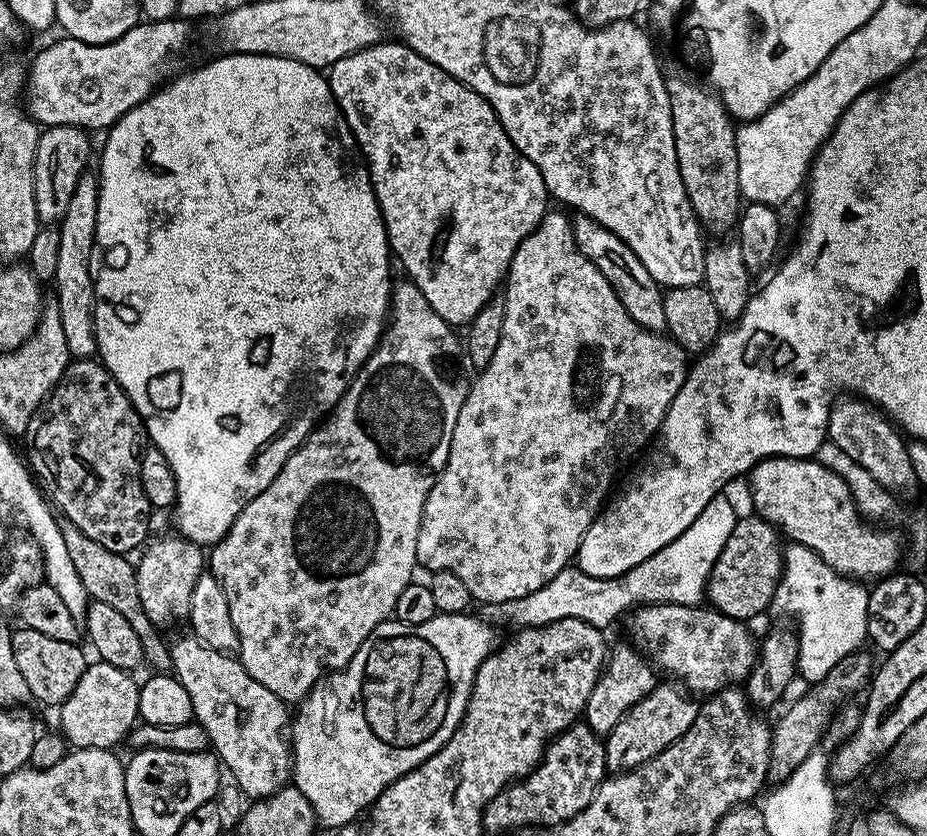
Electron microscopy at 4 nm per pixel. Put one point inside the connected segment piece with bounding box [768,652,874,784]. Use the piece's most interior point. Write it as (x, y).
(795, 736)

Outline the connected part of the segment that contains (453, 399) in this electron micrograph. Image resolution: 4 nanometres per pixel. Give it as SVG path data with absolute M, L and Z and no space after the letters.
M401 278L392 285L392 302L390 315L386 321L384 335L376 343L376 348L366 358L363 366L356 371L356 377L342 394L342 398L324 417L322 423L313 428L308 437L286 458L280 473L254 498L238 518L234 518L234 526L224 538L210 548L210 571L218 578L222 590L226 590L226 602L230 602L230 618L234 622L234 630L238 630L240 646L238 659L240 665L266 690L270 690L285 702L299 702L308 695L313 686L330 672L338 672L351 662L354 654L358 654L358 646L366 642L371 632L384 623L395 613L398 594L413 583L412 571L417 571L416 551L418 550L418 530L422 526L422 510L426 506L426 498L434 486L440 471L446 466L446 458L450 454L450 438L454 438L454 422L458 422L460 407L465 393L460 392L456 384L451 384L440 373L440 356L452 356L458 352L458 336L455 336L453 325L447 324L442 317L426 302L426 294L418 290L414 281Z

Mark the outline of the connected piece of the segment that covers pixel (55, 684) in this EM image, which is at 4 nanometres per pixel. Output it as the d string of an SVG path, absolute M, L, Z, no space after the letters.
M17 627L12 634L14 646L14 662L18 666L18 674L22 674L26 686L30 686L33 701L41 700L44 704L59 706L78 686L78 680L87 670L90 660L84 657L83 647L70 642L58 642L58 638L50 638L50 634L42 634L42 630Z

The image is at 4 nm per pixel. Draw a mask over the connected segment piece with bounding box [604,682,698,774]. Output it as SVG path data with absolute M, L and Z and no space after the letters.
M657 683L654 691L646 694L646 698L633 706L624 715L622 722L618 722L618 726L608 732L604 740L607 771L612 774L630 772L640 764L650 762L650 758L662 754L662 750L678 742L678 738L682 738L682 734L686 734L686 730L694 726L698 704L691 699L695 700L683 687L675 683Z

